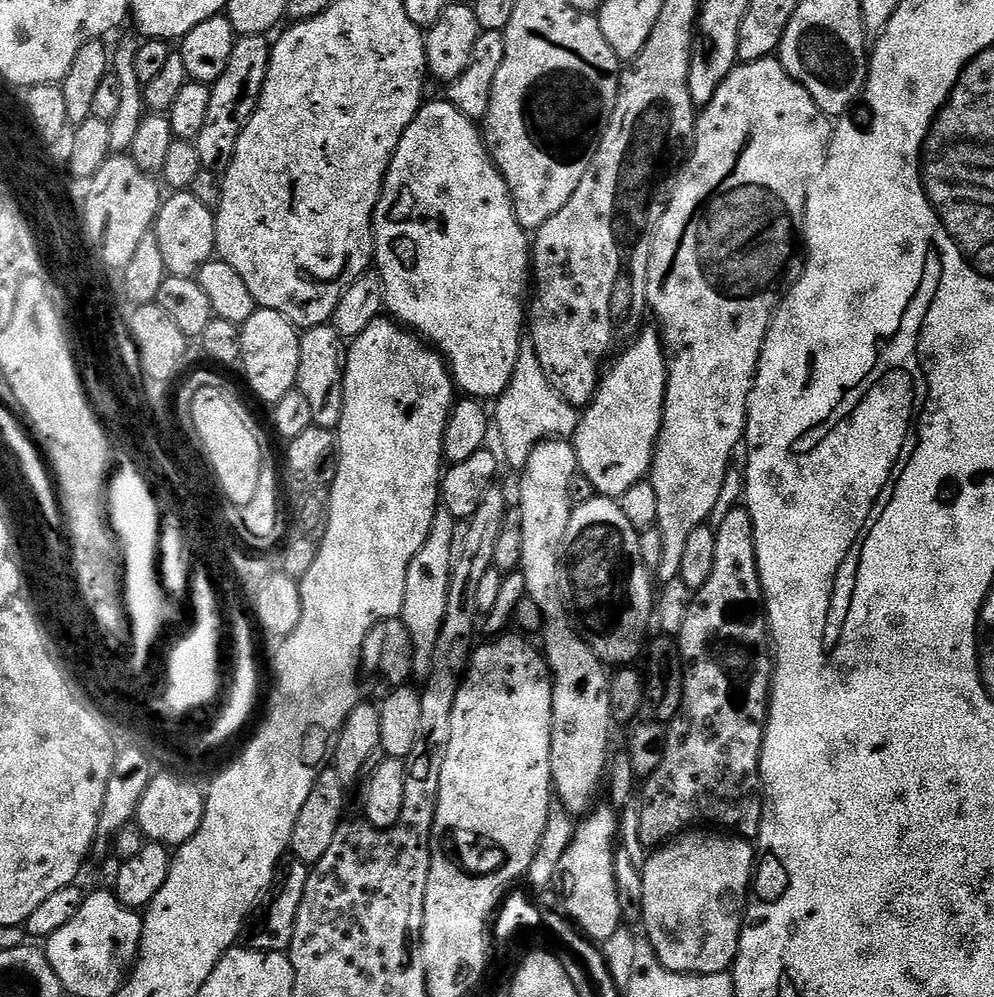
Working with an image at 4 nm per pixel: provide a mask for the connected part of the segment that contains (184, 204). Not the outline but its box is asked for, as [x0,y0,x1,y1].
[154,190,216,277]

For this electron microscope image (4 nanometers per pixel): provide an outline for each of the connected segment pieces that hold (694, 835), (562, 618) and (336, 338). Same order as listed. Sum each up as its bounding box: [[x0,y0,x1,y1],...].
[[642,830,758,976],[518,439,614,814],[295,323,346,429]]

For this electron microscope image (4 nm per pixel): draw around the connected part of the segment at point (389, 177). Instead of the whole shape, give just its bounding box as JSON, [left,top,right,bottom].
[372,99,530,402]

